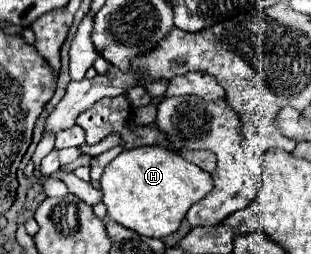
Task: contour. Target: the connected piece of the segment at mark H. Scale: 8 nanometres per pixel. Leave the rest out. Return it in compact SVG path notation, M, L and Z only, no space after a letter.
M163 146L123 150L107 164L99 182L107 216L121 226L135 230L137 234L151 238L165 238L173 234L187 210L213 188L211 176L207 172Z

